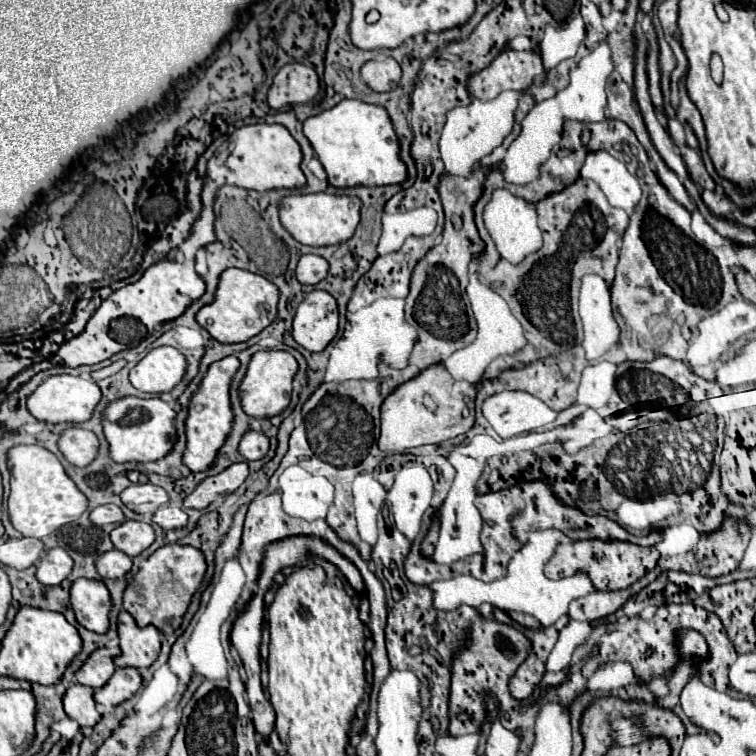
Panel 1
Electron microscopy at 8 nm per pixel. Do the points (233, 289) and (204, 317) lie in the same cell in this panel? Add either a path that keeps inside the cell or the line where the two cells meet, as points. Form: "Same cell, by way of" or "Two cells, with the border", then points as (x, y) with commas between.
Same cell, by way of (219, 304)

